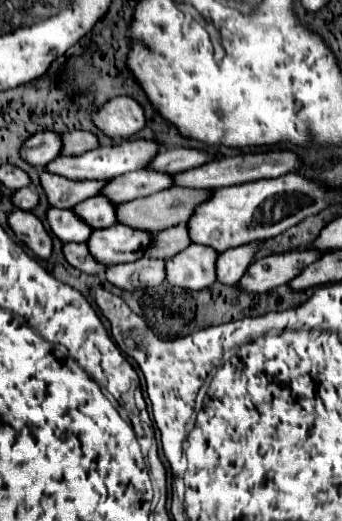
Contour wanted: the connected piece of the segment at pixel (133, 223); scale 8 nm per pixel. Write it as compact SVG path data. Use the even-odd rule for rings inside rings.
M163 189L155 195L149 197L139 197L139 199L131 199L125 203L119 203L115 213L117 213L117 223L127 225L131 229L139 229L139 231L149 231L149 233L157 233L159 229L167 229L179 223L185 223L187 217L191 215L191 209L195 209L195 201L201 201L203 197L207 197L209 191L199 191L199 189Z

